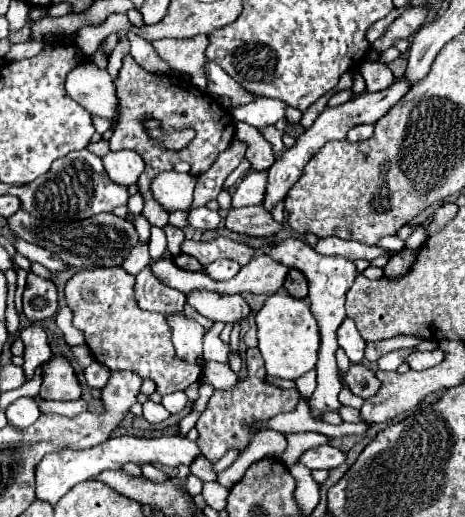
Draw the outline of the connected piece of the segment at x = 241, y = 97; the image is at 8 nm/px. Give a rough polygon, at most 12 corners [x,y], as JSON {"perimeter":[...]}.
{"perimeter":[[206,61],[206,91],[230,97],[230,109],[254,101],[218,63]]}

